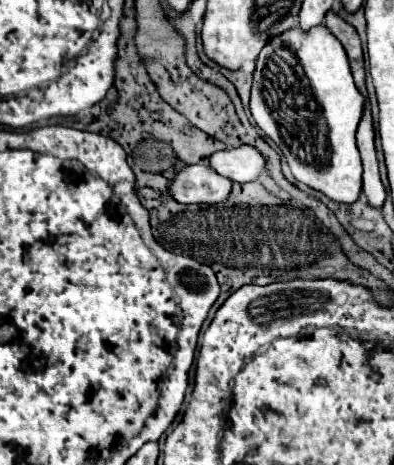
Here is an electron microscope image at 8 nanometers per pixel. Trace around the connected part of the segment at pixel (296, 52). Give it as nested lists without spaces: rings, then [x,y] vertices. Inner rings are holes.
[[[325,25],[311,29],[311,33],[303,33],[303,29],[293,27],[287,33],[275,37],[275,41],[269,41],[257,57],[249,101],[249,109],[257,127],[279,145],[297,181],[339,203],[353,203],[361,193],[363,167],[355,145],[355,131],[363,113],[363,103],[365,97],[353,83],[343,45],[339,45],[339,41],[327,33]]]

